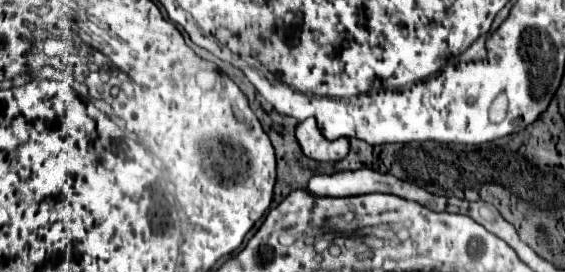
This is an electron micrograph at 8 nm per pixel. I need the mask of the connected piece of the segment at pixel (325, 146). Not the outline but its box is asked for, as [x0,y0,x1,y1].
[297,118,349,162]

